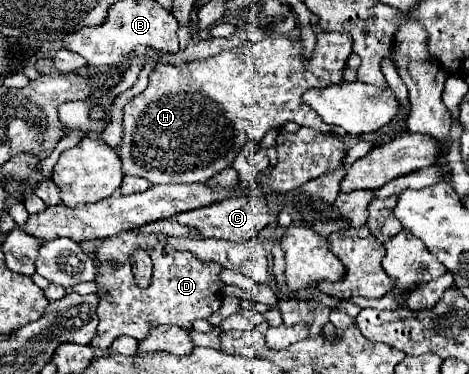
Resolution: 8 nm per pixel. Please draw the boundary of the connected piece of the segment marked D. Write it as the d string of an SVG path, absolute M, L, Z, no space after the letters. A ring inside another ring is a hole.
M128 230L128 232L120 232L116 236L108 236L108 238L94 238L94 240L84 240L80 242L80 248L84 250L86 256L92 258L94 266L96 266L96 296L100 300L98 304L98 318L100 318L100 324L98 324L98 332L96 336L92 338L92 346L98 346L98 348L108 348L112 344L112 340L116 336L132 336L136 340L144 340L144 336L148 336L148 332L160 324L176 324L176 326L182 326L182 328L190 328L194 320L198 318L208 318L210 314L218 312L220 310L220 304L222 304L222 288L224 288L224 282L220 280L220 272L224 270L224 266L220 268L220 264L214 264L214 262L204 262L200 258L196 258L192 252L180 252L180 250L172 250L172 252L166 252L166 238L164 234L138 234L134 230ZM140 240L150 240L152 248L150 250L150 256L152 256L152 264L154 264L154 270L152 270L152 286L150 290L136 290L136 282L134 282L134 276L132 276L132 270L130 270L130 260L128 256L132 254L132 250L136 250L138 246L142 246Z

